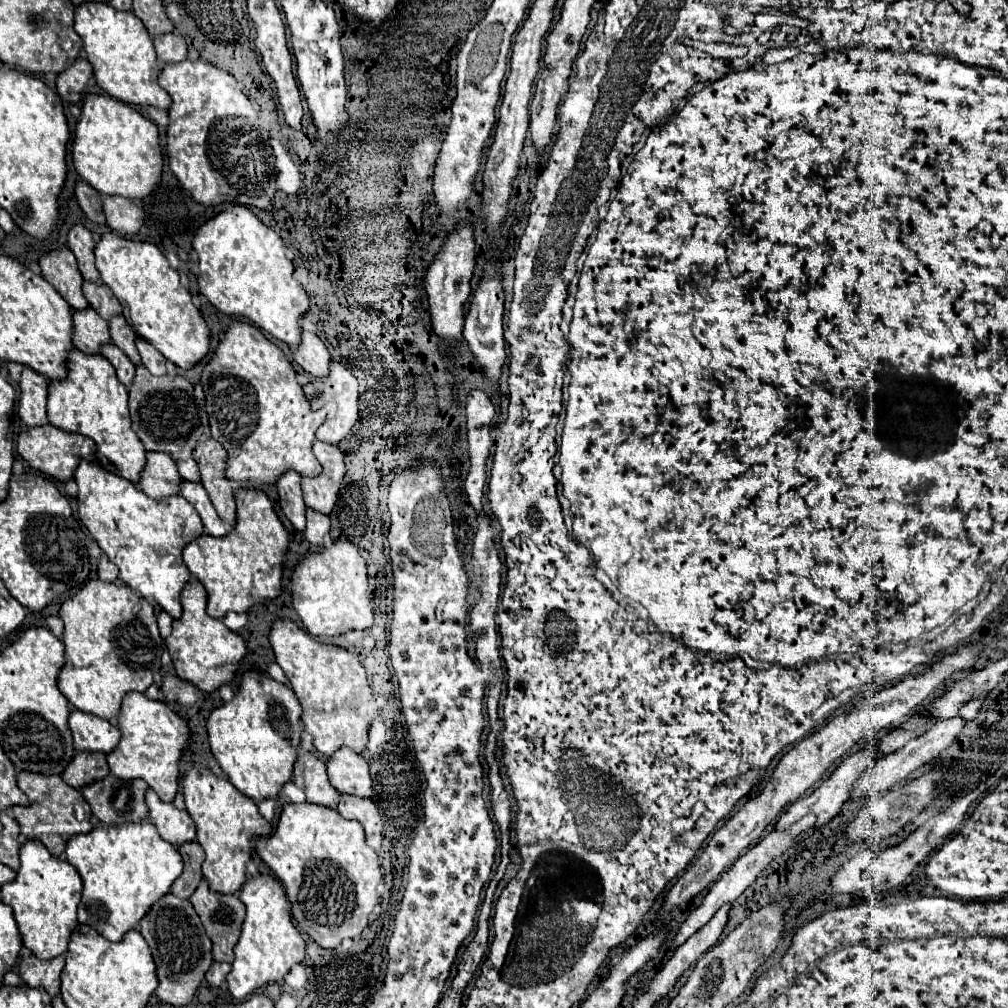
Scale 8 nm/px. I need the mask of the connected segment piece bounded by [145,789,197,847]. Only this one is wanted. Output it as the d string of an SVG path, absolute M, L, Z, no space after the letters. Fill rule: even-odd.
M153 789L147 791L145 799L149 805L149 819L165 841L175 847L189 841L197 841L195 823L187 811L179 811L173 803L163 803Z

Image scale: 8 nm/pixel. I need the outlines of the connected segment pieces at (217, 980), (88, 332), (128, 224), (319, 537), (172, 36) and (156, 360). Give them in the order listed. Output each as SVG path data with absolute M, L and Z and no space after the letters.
M213 963L213 965L211 965L211 969L209 969L209 971L207 971L207 975L205 975L207 983L209 983L211 987L219 987L219 985L225 981L225 977L227 977L229 969L231 969L231 965L229 965L229 963Z
M91 307L75 311L73 325L75 325L73 345L87 355L99 355L101 345L111 341L107 321L103 321Z
M103 197L103 211L107 225L125 237L137 235L145 223L143 209L125 197Z
M307 509L307 529L305 529L305 539L313 545L323 547L325 545L325 535L329 535L331 523L329 517L323 513L317 513L313 509Z
M169 33L169 35L159 35L153 37L155 43L155 51L161 63L179 63L183 59L187 59L187 43L181 35L177 33Z
M137 339L137 349L139 349L139 355L143 359L143 365L149 369L151 375L165 375L167 369L165 369L165 357L153 347L149 345L145 339Z

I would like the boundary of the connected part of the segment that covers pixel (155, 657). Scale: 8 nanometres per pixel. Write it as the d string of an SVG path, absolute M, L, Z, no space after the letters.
M89 579L79 593L75 593L61 605L59 615L65 623L65 635L63 635L65 667L59 673L61 693L69 699L69 703L75 709L115 723L125 693L131 691L145 693L147 687L153 683L153 675L161 669L161 655L165 649L165 641L161 639L157 629L155 607L125 585L119 587L117 583Z

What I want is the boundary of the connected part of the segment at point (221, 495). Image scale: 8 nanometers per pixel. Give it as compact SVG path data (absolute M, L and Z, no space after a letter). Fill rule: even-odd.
M207 439L197 445L193 457L199 465L203 487L211 497L211 503L219 517L227 525L235 525L235 495L233 487L225 477L225 449L215 441Z

